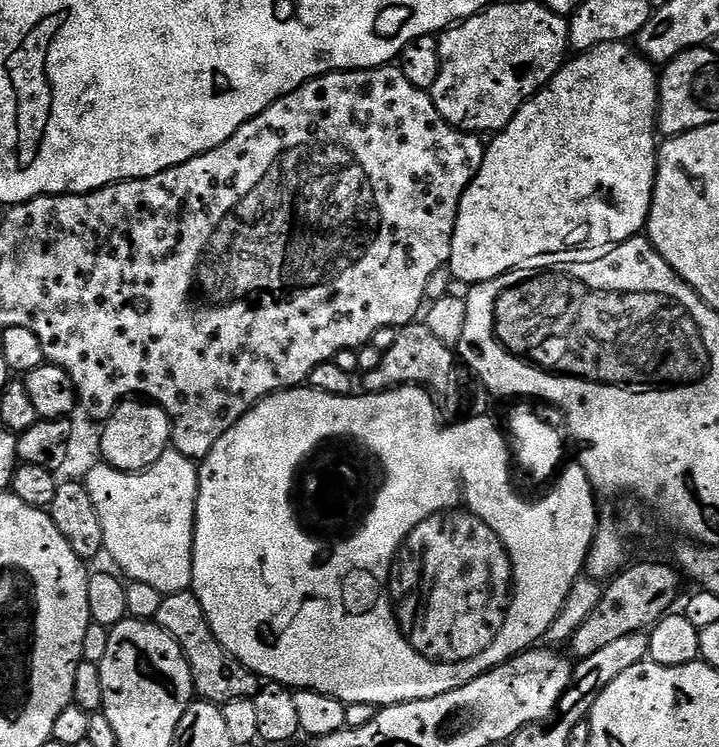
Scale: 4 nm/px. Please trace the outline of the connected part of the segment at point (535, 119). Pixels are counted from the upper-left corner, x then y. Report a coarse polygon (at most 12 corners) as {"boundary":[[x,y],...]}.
{"boundary":[[573,55],[491,137],[470,285],[645,231],[658,72]]}

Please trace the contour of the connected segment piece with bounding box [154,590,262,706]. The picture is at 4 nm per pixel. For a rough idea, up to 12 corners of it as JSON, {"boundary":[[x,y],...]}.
{"boundary":[[189,590],[154,622],[178,642],[199,699],[251,700],[261,677],[218,642]]}

